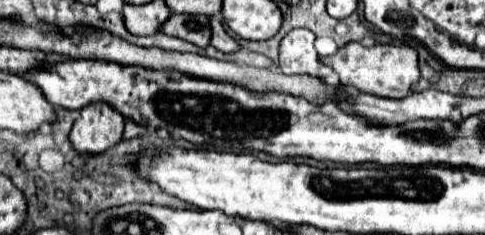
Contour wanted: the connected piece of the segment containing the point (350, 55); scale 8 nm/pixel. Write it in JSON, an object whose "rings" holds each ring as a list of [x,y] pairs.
{"rings":[[[347,43],[335,55],[321,59],[325,65],[331,65],[333,71],[339,75],[343,85],[355,87],[363,93],[371,93],[377,97],[391,97],[403,99],[407,97],[413,83],[419,81],[419,61],[417,51],[411,45],[375,45],[363,47],[361,43]]]}

